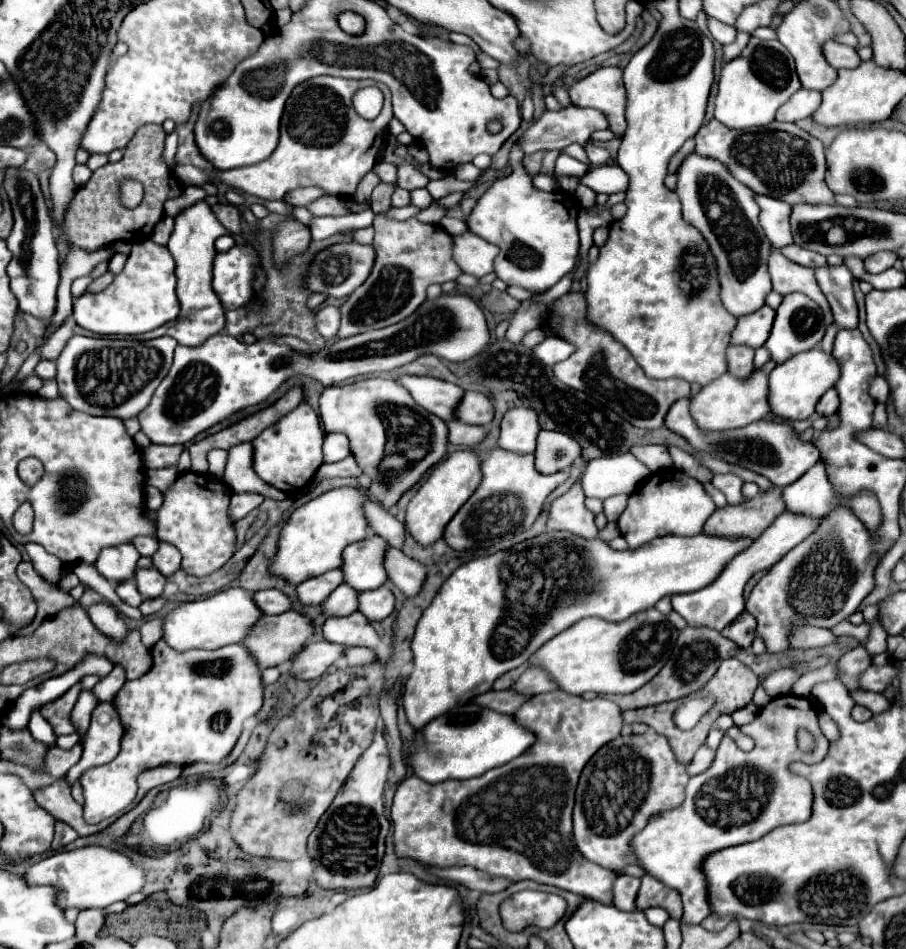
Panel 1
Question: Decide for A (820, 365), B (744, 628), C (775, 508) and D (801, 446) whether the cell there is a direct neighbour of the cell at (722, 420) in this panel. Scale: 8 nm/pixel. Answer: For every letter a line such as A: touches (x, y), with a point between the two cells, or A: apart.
A: touches (768, 395)
B: apart
C: apart
D: touches (716, 431)

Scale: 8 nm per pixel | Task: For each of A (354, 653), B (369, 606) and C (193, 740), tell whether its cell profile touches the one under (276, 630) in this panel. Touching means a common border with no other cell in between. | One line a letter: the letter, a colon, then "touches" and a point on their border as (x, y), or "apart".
A: apart
B: apart
C: touches (254, 656)

